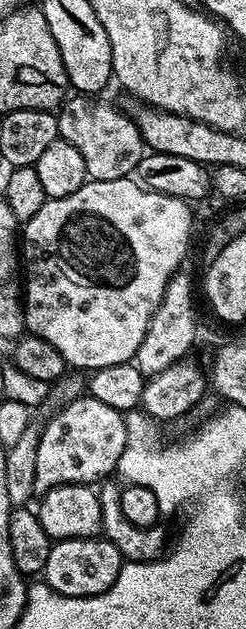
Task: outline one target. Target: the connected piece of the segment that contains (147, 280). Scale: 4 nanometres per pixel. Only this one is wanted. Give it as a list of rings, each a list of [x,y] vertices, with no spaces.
[[[130,177],[116,181],[90,179],[80,189],[76,189],[76,193],[68,193],[68,197],[47,199],[40,213],[36,213],[36,217],[29,219],[20,231],[20,259],[24,264],[25,330],[31,336],[42,338],[53,348],[58,349],[66,365],[86,373],[93,373],[108,365],[131,362],[136,349],[140,349],[140,341],[144,341],[144,333],[148,333],[148,325],[164,297],[164,289],[168,281],[185,264],[182,262],[185,261],[186,250],[190,247],[190,207],[191,204],[187,200],[144,189],[136,185]]]

